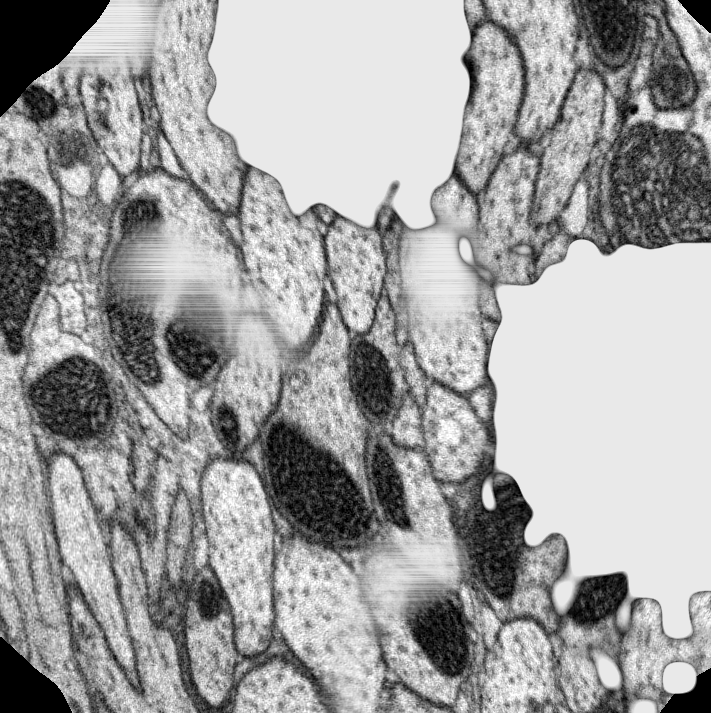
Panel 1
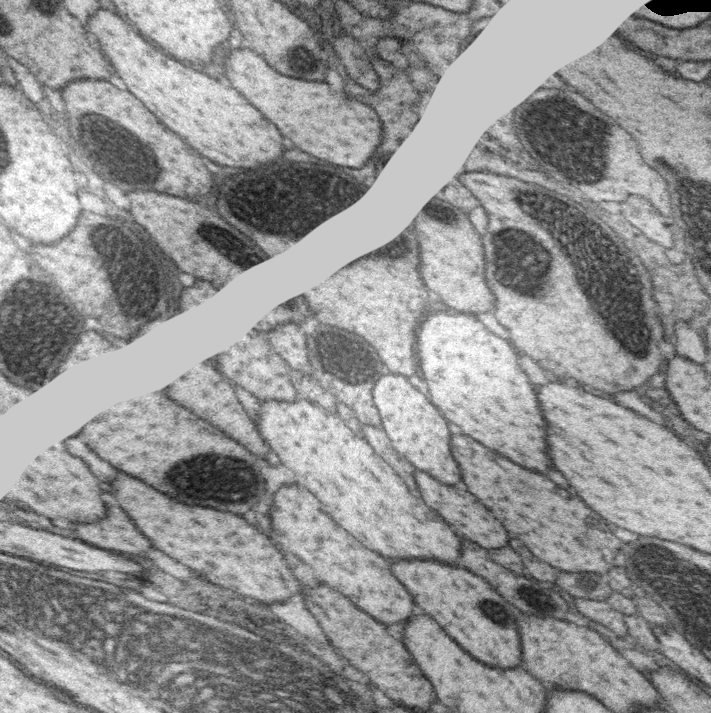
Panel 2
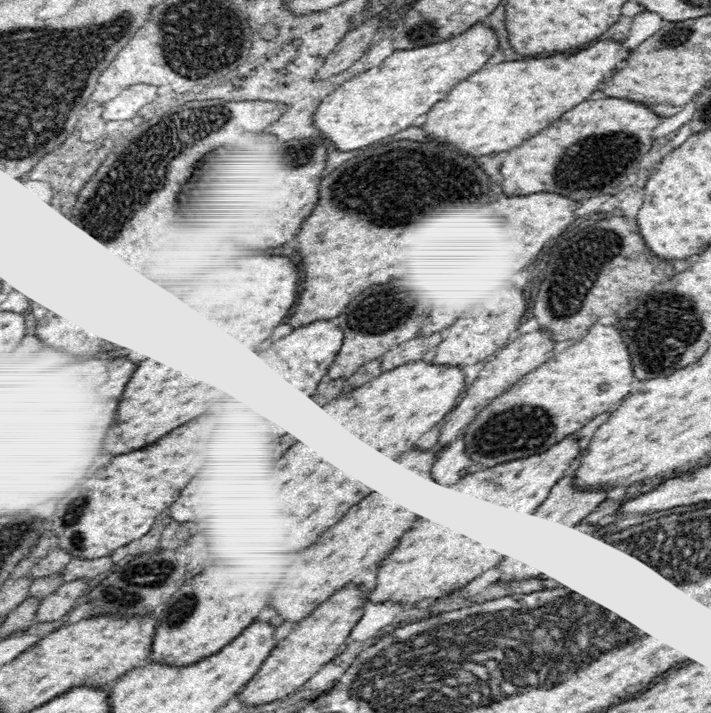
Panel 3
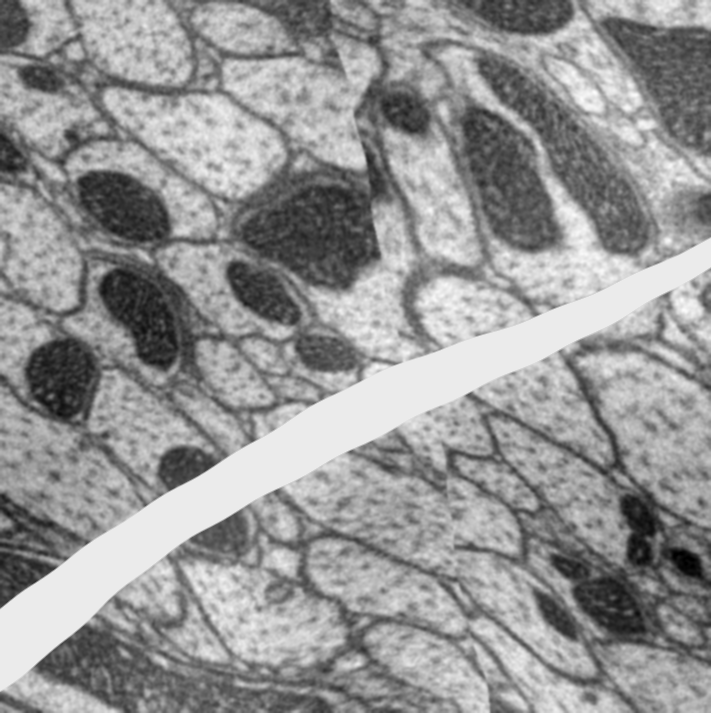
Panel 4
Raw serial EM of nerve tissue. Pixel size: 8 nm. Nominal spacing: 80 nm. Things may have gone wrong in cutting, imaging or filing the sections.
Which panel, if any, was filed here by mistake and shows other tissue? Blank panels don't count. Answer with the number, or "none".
none

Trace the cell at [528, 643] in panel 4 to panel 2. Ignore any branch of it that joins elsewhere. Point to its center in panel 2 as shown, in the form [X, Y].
[469, 609]

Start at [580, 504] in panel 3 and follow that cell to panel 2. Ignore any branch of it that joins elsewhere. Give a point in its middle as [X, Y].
[117, 536]

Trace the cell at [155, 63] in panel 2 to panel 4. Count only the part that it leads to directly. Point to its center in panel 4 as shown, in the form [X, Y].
[212, 140]

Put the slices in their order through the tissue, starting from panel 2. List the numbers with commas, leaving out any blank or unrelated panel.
2, 1, 3, 4

